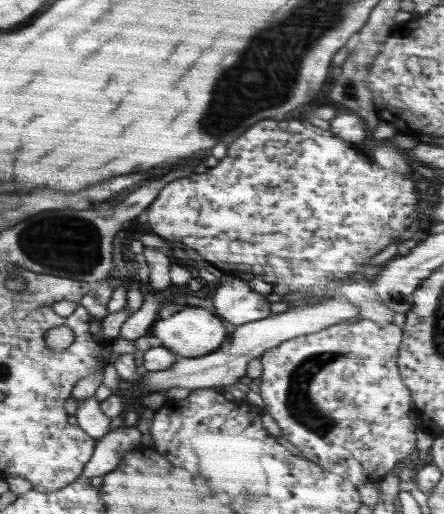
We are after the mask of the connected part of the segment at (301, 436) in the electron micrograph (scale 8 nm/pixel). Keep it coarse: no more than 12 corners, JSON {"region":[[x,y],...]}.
{"region":[[372,320],[260,357],[286,440],[357,486],[417,453],[402,330]]}

